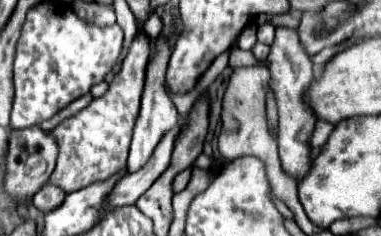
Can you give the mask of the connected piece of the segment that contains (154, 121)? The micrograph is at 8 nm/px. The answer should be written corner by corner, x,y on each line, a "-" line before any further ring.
158,40
156,44
156,56
150,62
148,70
146,70
146,88
142,94
142,108
140,108
140,116
136,120
136,128
134,128
134,138
132,138
132,146
130,146
130,156
128,156
128,172
138,172
140,168
146,166
146,162
150,160
154,148
158,146
158,140
166,134
166,128
174,126
174,120
178,120
178,112
172,104
172,100
168,98
168,94
164,92
164,74
166,74
166,64
170,58
170,48
166,40

